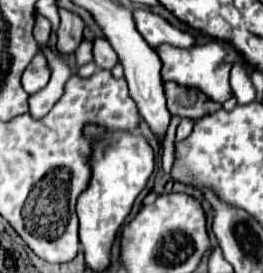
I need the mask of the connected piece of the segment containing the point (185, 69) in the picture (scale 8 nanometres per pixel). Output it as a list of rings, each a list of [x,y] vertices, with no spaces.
[[[209,41],[203,45],[195,45],[191,49],[177,49],[177,47],[169,47],[169,45],[167,47],[161,45],[157,49],[157,55],[161,57],[161,63],[163,63],[163,69],[161,69],[163,81],[175,81],[185,87],[201,89],[209,99],[217,101],[217,103],[225,103],[229,97],[233,97],[231,85],[229,85],[229,73],[231,73],[233,63],[231,63],[229,53],[223,43]]]

